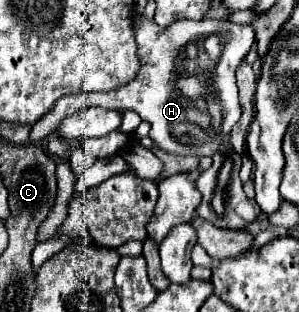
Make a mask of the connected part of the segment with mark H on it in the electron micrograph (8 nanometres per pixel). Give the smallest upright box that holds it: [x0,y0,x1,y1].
[30,17,254,155]

